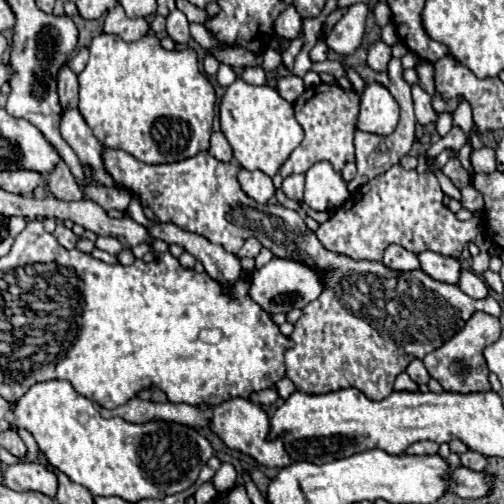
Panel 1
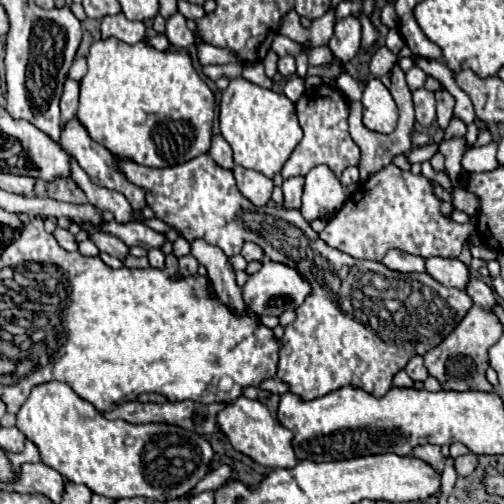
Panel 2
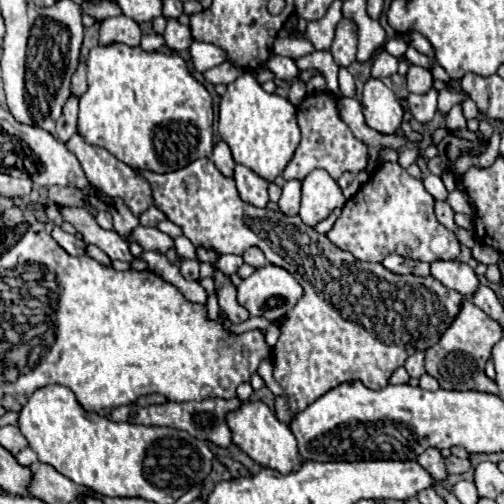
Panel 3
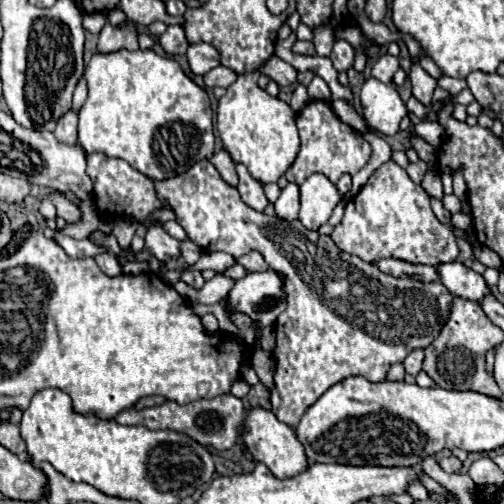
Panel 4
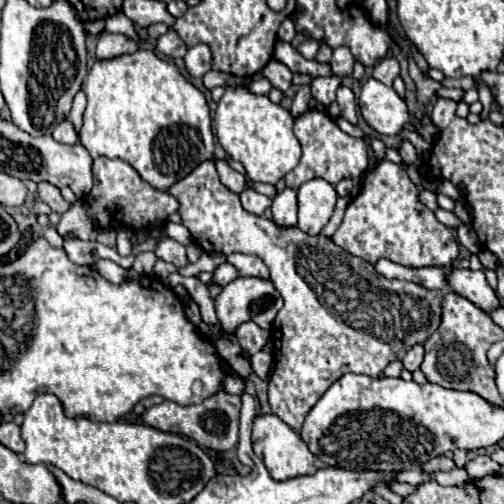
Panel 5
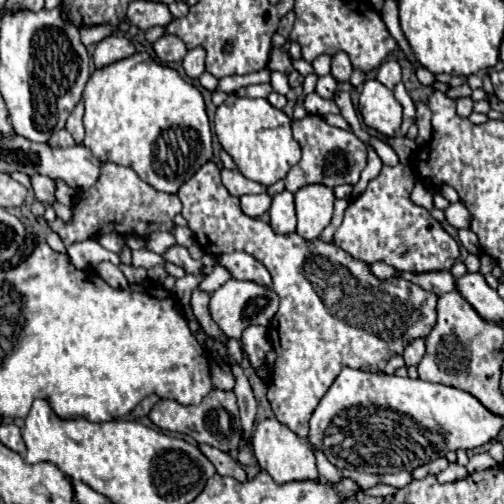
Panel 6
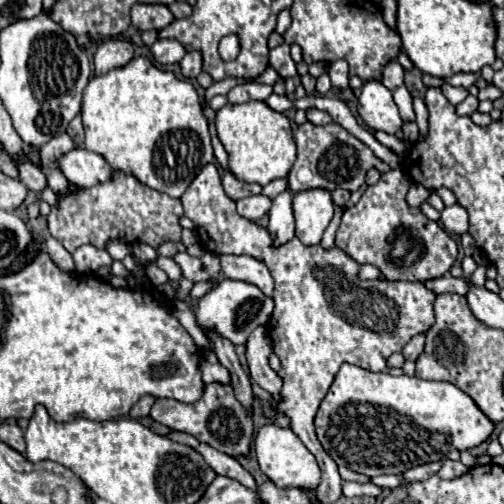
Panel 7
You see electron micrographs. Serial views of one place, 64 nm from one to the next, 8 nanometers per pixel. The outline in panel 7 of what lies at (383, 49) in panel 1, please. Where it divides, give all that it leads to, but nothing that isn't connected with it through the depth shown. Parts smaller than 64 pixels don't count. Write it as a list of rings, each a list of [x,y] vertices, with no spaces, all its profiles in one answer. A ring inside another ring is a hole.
[[[392,60],[382,70],[382,84],[394,92],[400,84],[404,84],[404,68],[398,64],[398,60]]]

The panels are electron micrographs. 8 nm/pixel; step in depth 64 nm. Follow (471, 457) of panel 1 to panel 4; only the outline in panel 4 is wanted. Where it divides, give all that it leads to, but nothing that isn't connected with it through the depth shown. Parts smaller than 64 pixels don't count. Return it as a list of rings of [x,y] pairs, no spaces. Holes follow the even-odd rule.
[[[438,456],[438,460],[440,460],[440,466],[446,470],[446,472],[460,472],[460,468],[462,468],[462,462],[456,458],[456,456]]]

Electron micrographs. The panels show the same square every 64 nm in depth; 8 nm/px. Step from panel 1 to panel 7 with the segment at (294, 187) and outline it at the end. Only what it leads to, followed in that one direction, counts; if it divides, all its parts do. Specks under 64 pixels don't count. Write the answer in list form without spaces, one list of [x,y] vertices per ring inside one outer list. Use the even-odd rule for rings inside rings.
[[[284,190],[272,200],[270,208],[268,232],[274,238],[274,244],[284,244],[294,238],[294,210],[292,210],[292,194]]]

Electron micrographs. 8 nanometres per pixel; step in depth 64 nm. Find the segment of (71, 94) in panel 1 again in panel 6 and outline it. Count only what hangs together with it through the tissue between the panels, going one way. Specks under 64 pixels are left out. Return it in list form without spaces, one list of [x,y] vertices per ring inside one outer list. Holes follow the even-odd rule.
[[[62,128],[62,130],[54,132],[54,134],[52,134],[52,138],[50,138],[50,142],[52,142],[52,144],[56,144],[56,146],[74,146],[74,144],[76,144],[76,142],[74,142],[74,138],[72,138],[72,134],[70,134],[66,128]]]

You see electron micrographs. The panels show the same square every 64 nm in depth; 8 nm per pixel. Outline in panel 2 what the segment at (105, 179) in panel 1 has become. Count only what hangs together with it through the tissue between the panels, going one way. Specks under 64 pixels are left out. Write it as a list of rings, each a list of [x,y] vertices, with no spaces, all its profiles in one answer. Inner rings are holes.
[[[72,118],[72,120],[66,122],[66,126],[64,126],[64,130],[62,130],[60,144],[62,144],[62,148],[64,148],[68,154],[72,154],[72,156],[78,160],[78,164],[82,166],[82,170],[90,176],[90,180],[92,180],[94,184],[122,192],[122,194],[130,200],[130,204],[132,204],[132,208],[134,208],[136,212],[140,212],[140,210],[146,206],[144,190],[142,190],[142,188],[136,188],[134,184],[128,184],[128,180],[124,180],[124,174],[120,174],[120,172],[114,168],[114,156],[112,156],[102,144],[98,144],[98,142],[94,142],[94,140],[90,138],[88,130],[80,124],[78,118]]]

